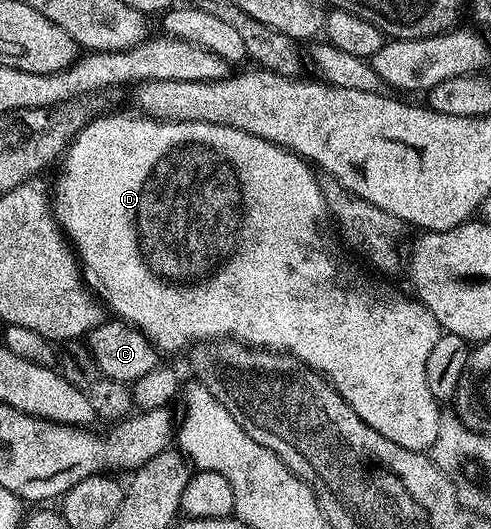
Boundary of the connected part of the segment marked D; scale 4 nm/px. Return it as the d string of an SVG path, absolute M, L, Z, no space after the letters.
M145 115L137 116L95 116L87 123L70 142L61 162L62 175L58 179L58 190L52 193L52 208L58 224L62 226L82 266L86 284L101 298L105 308L109 312L111 309L115 318L141 331L163 354L174 353L186 344L189 346L205 339L233 338L266 351L283 349L291 353L291 358L303 361L317 373L325 375L336 392L346 400L348 407L352 407L352 411L356 411L356 415L360 415L360 419L364 419L372 431L380 431L384 439L392 439L392 443L400 443L400 447L408 447L417 453L429 450L429 445L439 440L440 402L434 398L432 391L428 391L426 364L428 355L432 355L432 347L436 347L444 330L438 324L436 315L432 315L432 311L428 311L421 301L413 296L405 297L400 290L382 281L365 277L345 257L347 254L341 248L338 250L330 246L322 230L322 216L327 216L328 203L322 199L322 189L317 179L310 174L311 166L298 154L283 149L281 145L273 145L271 141L236 127L207 121L156 121Z

